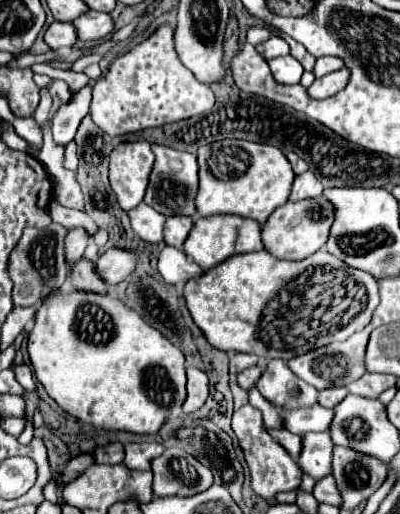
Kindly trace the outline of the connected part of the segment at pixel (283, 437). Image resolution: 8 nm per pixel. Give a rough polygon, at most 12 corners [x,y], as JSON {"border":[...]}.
{"border":[[289,430],[267,432],[289,452],[293,460],[301,452],[301,436]]}

